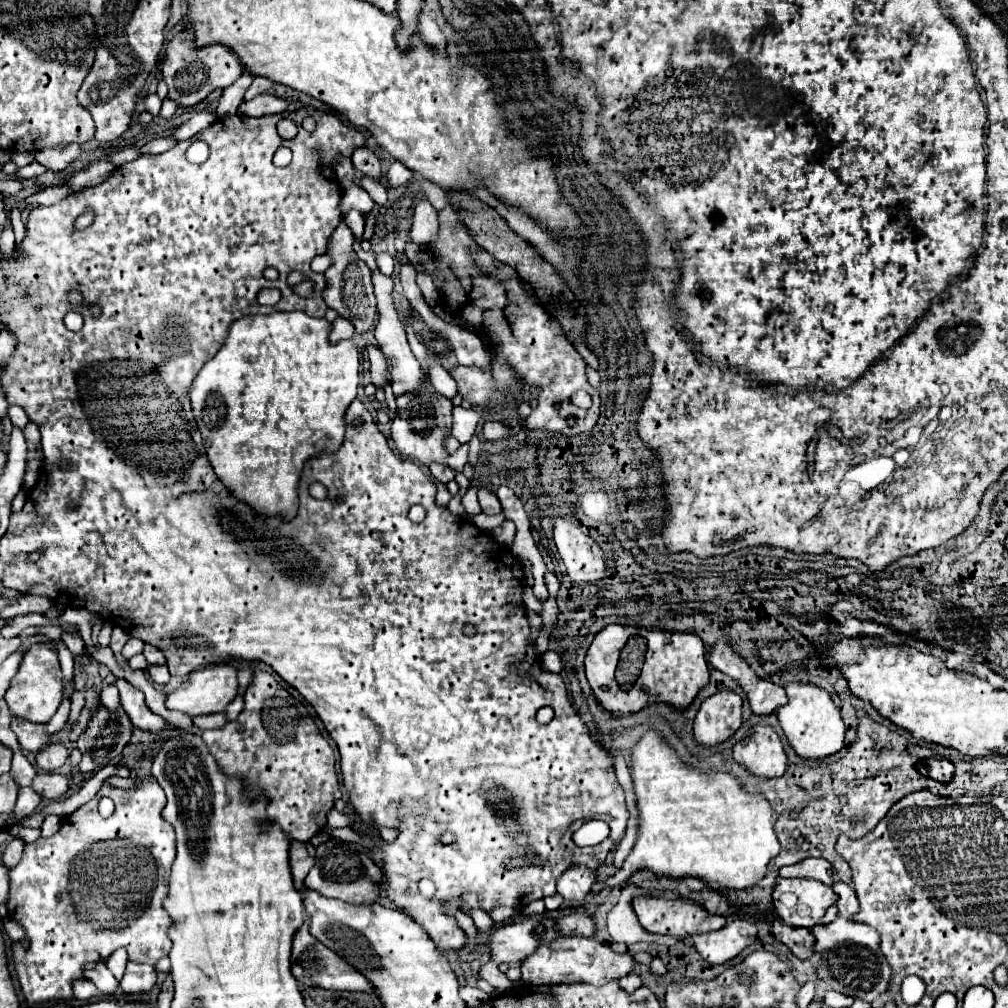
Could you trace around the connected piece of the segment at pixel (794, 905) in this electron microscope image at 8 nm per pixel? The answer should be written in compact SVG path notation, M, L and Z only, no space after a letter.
M778 879L774 887L774 911L790 927L816 927L838 895L832 887L810 879Z

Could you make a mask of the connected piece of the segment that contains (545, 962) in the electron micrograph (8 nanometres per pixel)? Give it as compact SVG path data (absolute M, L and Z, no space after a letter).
M560 937L556 943L540 945L528 959L522 963L522 981L528 985L556 985L556 983L572 983L582 981L590 985L604 985L612 979L620 979L628 975L634 967L630 955L618 955L608 945L598 943L592 937Z

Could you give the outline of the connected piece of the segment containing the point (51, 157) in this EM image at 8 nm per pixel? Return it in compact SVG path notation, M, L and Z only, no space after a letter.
M76 143L67 146L52 147L44 151L36 151L34 159L46 165L50 171L63 171L81 154L80 145Z

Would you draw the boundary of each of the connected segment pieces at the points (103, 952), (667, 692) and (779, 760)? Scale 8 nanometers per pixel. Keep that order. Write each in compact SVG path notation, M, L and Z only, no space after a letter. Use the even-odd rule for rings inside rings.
M154 777L140 779L138 787L130 793L132 801L126 805L122 803L124 793L126 791L122 789L104 785L92 801L64 819L64 825L56 835L28 843L22 861L10 869L8 911L10 917L26 929L30 941L26 951L20 943L12 945L14 965L22 995L30 1007L38 1007L48 1001L72 1001L72 981L82 977L82 967L86 963L106 961L118 947L126 947L130 961L148 965L156 965L172 949L172 941L168 937L170 917L162 907L168 893L170 867L176 857L174 831L160 815L166 805L166 795ZM102 797L110 797L116 807L106 819L98 813L98 801Z
M608 625L594 637L584 663L586 663L588 685L596 701L600 703L604 711L608 711L614 717L638 713L644 707L654 705L654 703L666 703L666 705L672 705L676 711L684 711L692 705L698 691L704 689L710 679L708 663L704 657L704 643L694 633L670 633L670 631L656 631L656 629ZM636 635L642 635L648 641L646 661L644 661L644 669L638 681L634 683L634 687L630 691L622 691L620 687L616 687L614 671L620 659L620 651L626 647L628 639Z
M764 723L752 727L752 735L746 743L736 743L734 761L740 763L748 773L764 779L784 775L788 767L780 737Z

